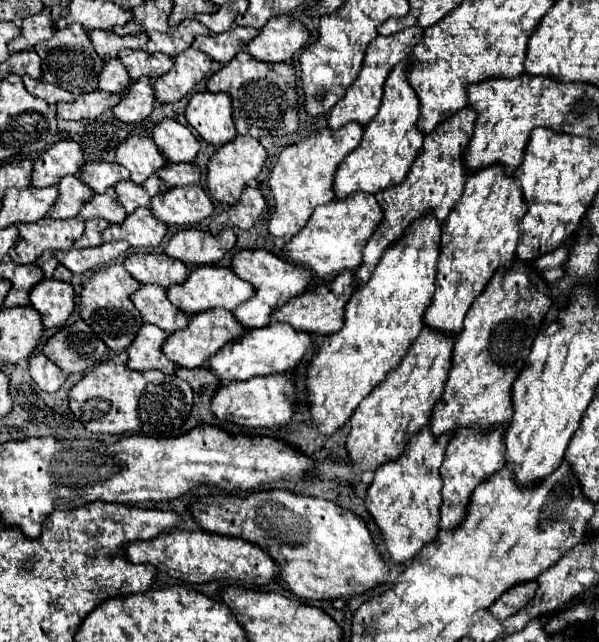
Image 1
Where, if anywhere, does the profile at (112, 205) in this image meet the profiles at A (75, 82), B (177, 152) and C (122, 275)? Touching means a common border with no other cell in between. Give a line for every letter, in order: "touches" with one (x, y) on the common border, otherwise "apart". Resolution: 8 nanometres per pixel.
A: apart
B: apart
C: apart

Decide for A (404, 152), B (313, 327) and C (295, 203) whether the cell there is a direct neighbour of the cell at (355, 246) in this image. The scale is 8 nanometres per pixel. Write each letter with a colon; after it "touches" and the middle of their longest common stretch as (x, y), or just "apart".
A: touches (355, 193)
B: touches (338, 274)
C: touches (310, 217)

